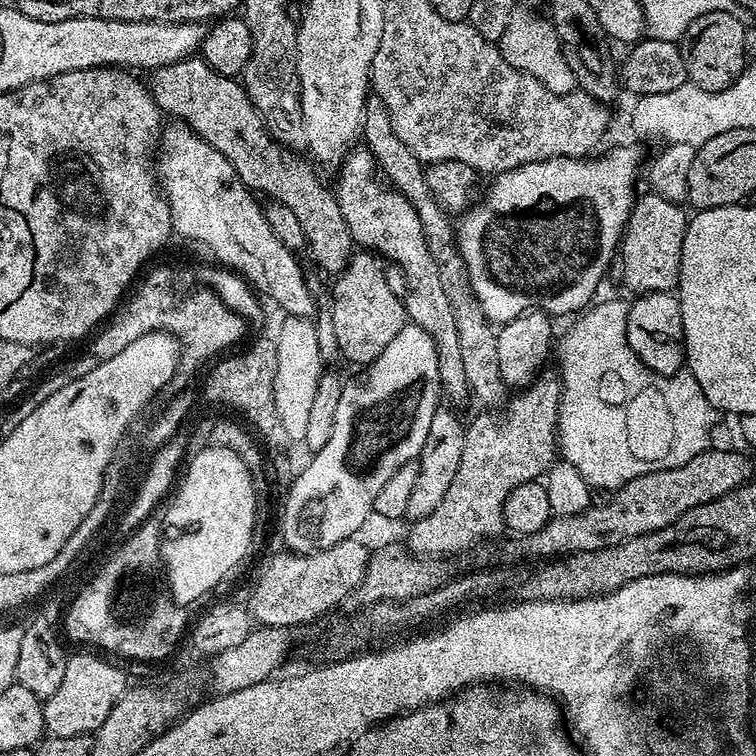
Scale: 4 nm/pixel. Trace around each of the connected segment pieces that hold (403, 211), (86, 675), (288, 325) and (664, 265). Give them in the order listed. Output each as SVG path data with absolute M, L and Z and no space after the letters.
M353 147L344 157L338 171L340 181L334 184L336 201L338 206L342 206L342 218L346 218L346 226L350 226L353 241L361 249L376 253L389 265L397 264L404 271L404 280L408 283L408 293L405 291L402 296L404 308L408 311L409 321L426 330L436 343L441 393L447 399L449 396L456 404L462 403L464 399L468 400L470 393L462 363L454 310L448 292L442 288L439 266L431 257L422 222L419 221L414 206L403 194L386 186L378 175L376 159L367 147Z
M80 652L77 656L74 654L68 656L68 661L66 662L66 670L62 673L62 682L58 685L58 690L54 690L54 694L50 694L48 699L43 701L44 706L44 730L47 735L50 736L88 736L89 734L96 731L96 729L102 726L102 722L106 722L106 714L110 714L110 710L114 710L114 706L118 702L118 698L123 692L129 687L130 681L124 677L124 672L120 668L115 668L111 664L111 659L105 658L103 655L96 654L98 656L91 656L88 652Z
M285 315L283 319L280 329L274 333L276 353L279 359L279 371L276 378L276 403L284 427L292 433L292 436L301 436L304 440L310 415L310 405L314 402L314 394L318 394L322 357L318 346L316 325L309 317Z
M649 191L648 196L641 195L633 203L632 213L628 215L628 227L625 228L618 249L618 264L624 267L624 284L632 294L645 292L672 292L680 283L680 263L682 262L682 242L688 229L689 213L683 212L680 204L662 198L658 193Z

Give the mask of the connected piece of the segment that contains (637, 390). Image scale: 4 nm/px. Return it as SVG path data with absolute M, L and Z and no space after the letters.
M627 299L593 303L571 321L572 329L561 340L559 337L554 348L555 355L560 355L560 405L556 423L558 452L567 464L582 474L587 484L601 490L621 488L642 474L682 466L690 462L690 458L707 452L710 447L708 435L718 419L716 408L706 394L702 394L702 386L698 386L687 370L674 376L663 376L650 371L638 354L634 354L626 334L629 307Z

